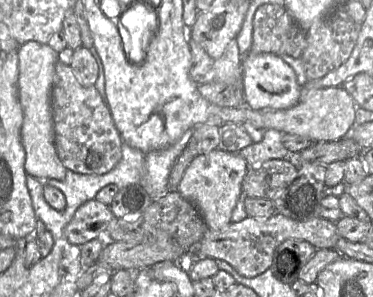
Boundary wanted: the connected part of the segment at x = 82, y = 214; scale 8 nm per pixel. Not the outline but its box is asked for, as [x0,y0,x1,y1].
[64,199,113,246]

